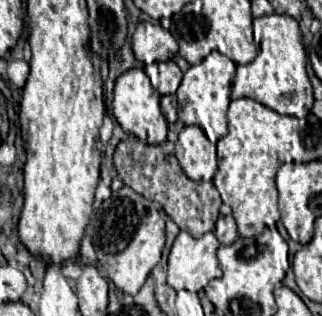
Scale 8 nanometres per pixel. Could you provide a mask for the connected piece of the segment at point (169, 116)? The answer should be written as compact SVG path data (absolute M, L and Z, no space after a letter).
M164 95L162 101L160 101L160 107L162 107L162 113L166 117L168 123L176 123L178 119L178 101L176 101L176 95Z

